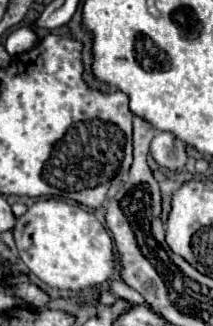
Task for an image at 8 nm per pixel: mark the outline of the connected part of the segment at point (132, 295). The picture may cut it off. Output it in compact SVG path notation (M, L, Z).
M112 280L110 283L111 289L115 295L124 298L132 303L144 305L151 309L151 307L145 302L144 298L136 290L130 288L123 282Z

